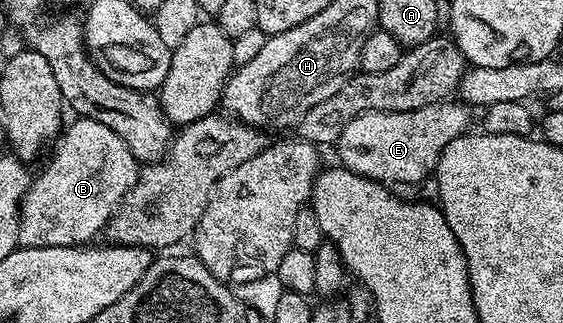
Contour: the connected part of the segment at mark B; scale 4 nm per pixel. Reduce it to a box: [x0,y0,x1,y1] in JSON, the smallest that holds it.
[17,117,139,247]

